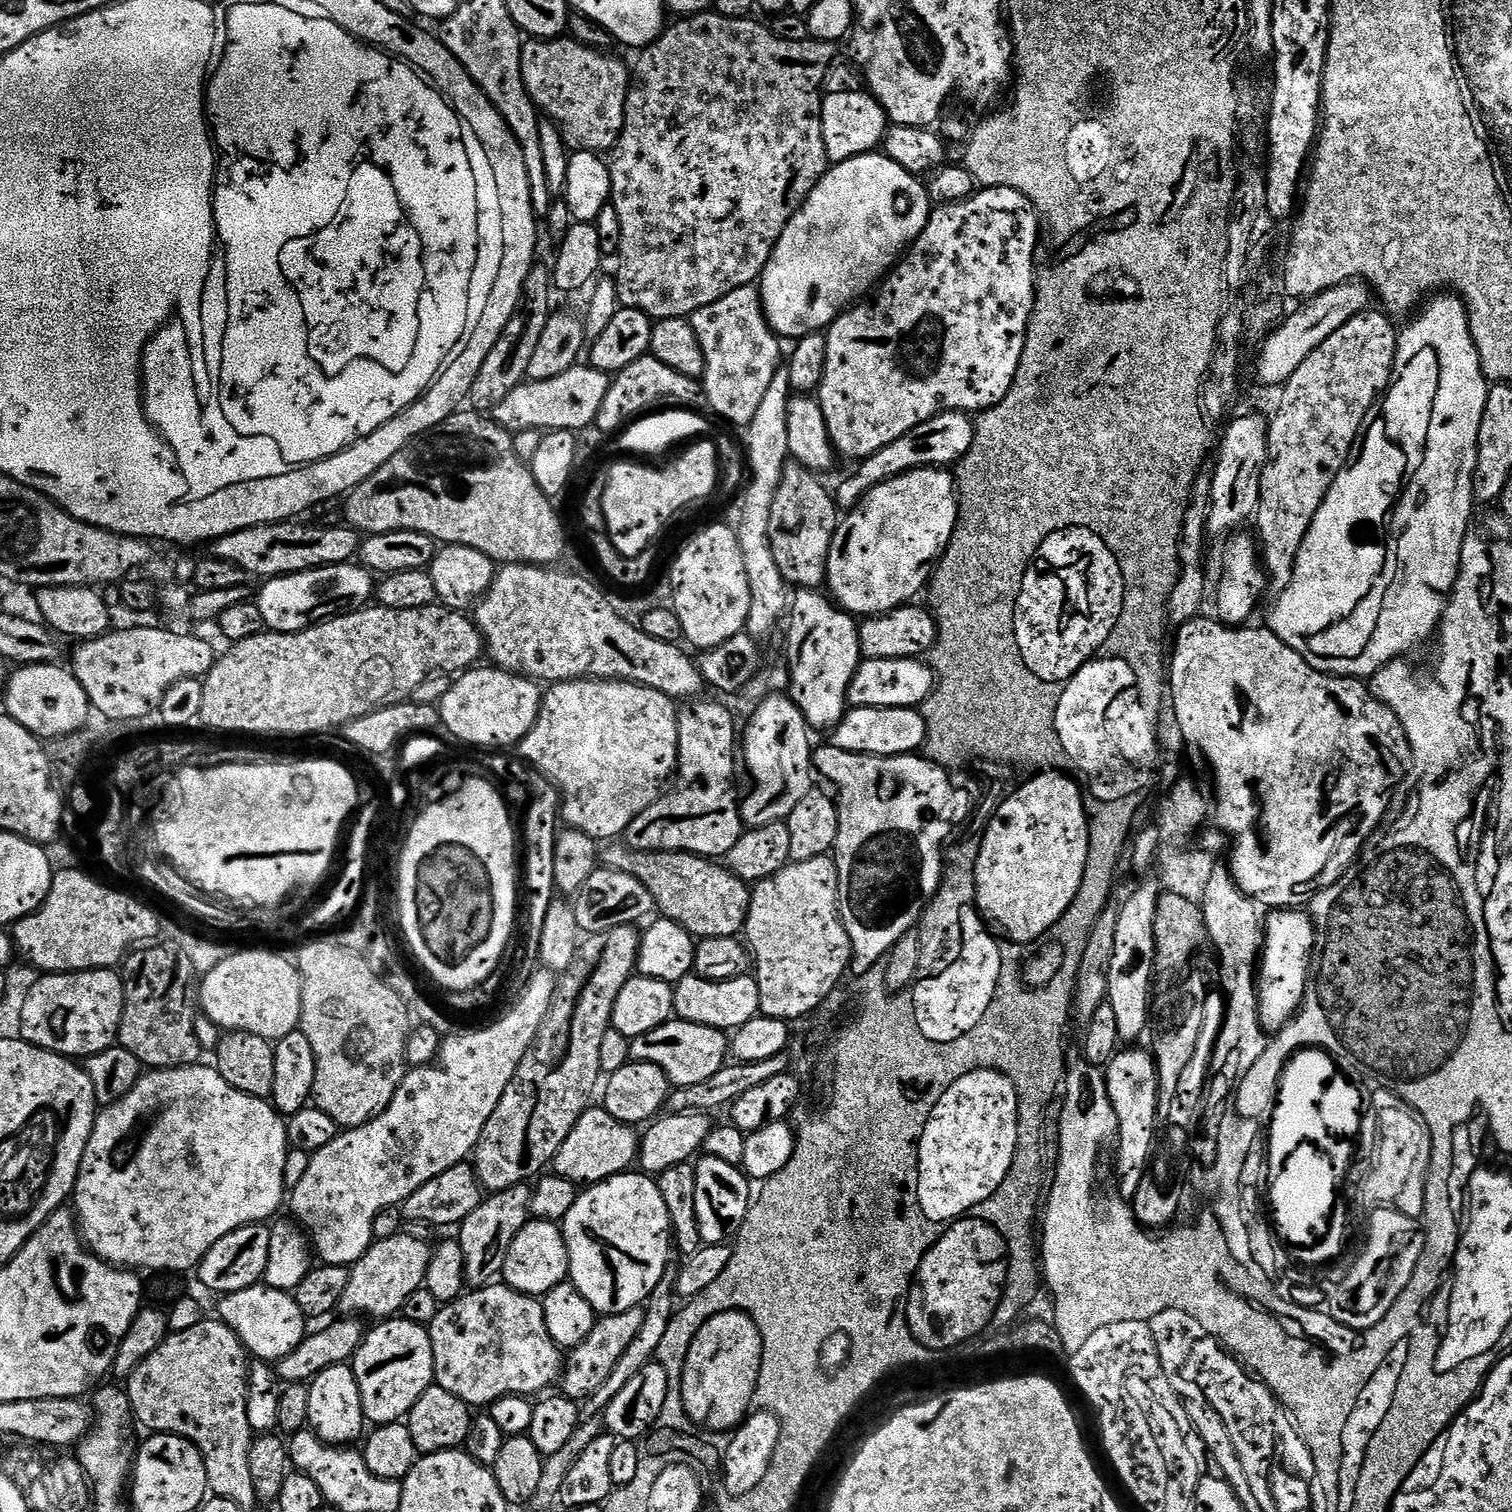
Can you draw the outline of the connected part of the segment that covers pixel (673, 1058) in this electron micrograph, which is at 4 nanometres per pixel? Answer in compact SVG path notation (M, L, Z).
M673 1018L648 1034L631 1037L628 1054L633 1061L660 1067L670 1085L685 1088L706 1082L706 1078L711 1078L724 1068L730 1056L730 1040L721 1029Z

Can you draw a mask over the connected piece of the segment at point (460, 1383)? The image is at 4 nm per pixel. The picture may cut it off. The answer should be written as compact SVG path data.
M503 1282L465 1291L458 1299L441 1306L427 1330L434 1354L435 1383L442 1390L450 1390L450 1394L462 1398L469 1406L487 1406L499 1396L532 1398L535 1392L543 1393L548 1390L543 1388L557 1383L562 1352L546 1330L543 1303L535 1296L515 1292Z

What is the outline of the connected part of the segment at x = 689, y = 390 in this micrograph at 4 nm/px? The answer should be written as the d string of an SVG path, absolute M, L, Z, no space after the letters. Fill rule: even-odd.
M651 354L638 358L638 362L630 362L627 370L617 372L611 377L606 398L602 398L602 406L598 406L598 418L594 425L601 434L616 434L633 418L647 413L659 400L677 400L680 406L696 406L705 403L704 386L697 377L678 374L678 370L670 370L663 362L658 362Z

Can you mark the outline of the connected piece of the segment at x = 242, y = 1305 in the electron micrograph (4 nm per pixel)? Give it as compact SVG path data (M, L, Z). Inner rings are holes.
M265 1282L251 1284L237 1292L226 1292L219 1297L219 1319L223 1320L260 1362L278 1362L304 1341L306 1317L298 1310L298 1302L291 1291L274 1289Z

